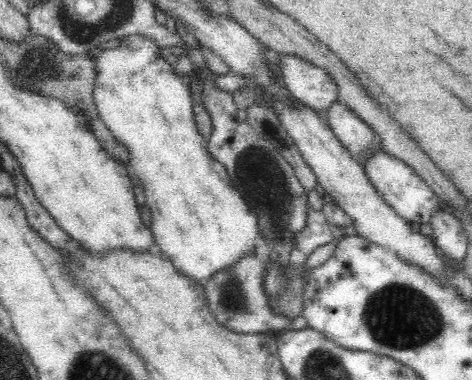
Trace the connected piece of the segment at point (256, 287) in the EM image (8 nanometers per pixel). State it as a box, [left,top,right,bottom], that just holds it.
[204,251,292,333]

